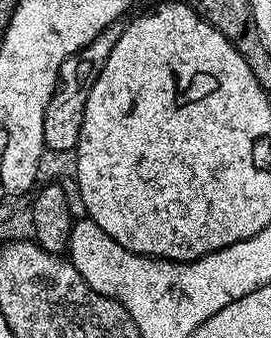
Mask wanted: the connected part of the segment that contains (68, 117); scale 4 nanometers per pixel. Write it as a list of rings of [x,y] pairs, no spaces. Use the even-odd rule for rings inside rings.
[[[116,28],[103,30],[98,37],[91,39],[91,43],[87,43],[87,47],[75,51],[75,55],[71,55],[63,63],[57,90],[51,95],[51,103],[47,103],[47,115],[43,115],[43,139],[50,154],[72,154],[76,150],[87,98],[91,95],[91,87],[95,87],[95,79],[99,79],[103,71],[103,63],[107,63],[107,55],[111,55],[111,47],[115,47],[117,35]]]

